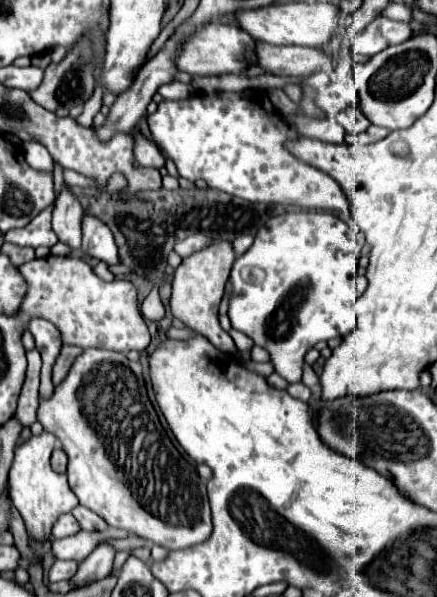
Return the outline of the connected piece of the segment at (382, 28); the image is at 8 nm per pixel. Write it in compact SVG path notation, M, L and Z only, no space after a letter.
M377 17L367 29L357 33L353 43L353 53L371 57L391 45L411 39L411 35L413 35L413 29L409 27L409 23L393 21L389 17Z

